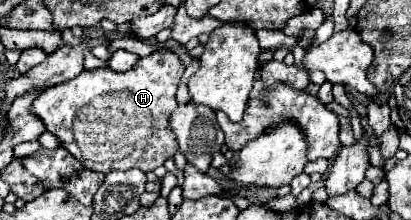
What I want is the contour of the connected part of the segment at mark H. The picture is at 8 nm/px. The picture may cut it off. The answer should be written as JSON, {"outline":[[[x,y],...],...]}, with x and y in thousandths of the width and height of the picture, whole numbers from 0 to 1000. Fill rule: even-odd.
{"outline":[[[380,232],[360,259],[345,259],[307,332],[282,332],[263,305],[200,323],[190,350],[112,405],[112,423],[102,423],[92,459],[83,459],[83,514],[102,532],[102,550],[112,559],[112,586],[151,641],[156,677],[165,677],[185,723],[204,714],[200,732],[204,759],[224,777],[243,777],[253,795],[268,777],[311,777],[326,759],[360,786],[399,750],[433,686],[423,605],[414,605],[409,532],[433,486],[428,395],[443,332],[448,332],[448,286],[428,241]]]}

